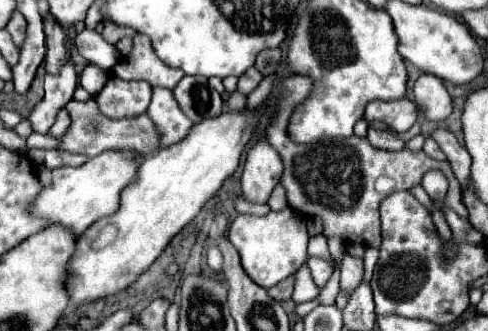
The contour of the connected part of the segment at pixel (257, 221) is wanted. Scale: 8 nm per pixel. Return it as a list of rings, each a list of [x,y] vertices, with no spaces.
[[[286,206],[278,212],[268,212],[266,216],[238,214],[238,218],[228,228],[228,240],[240,254],[240,264],[244,272],[262,288],[272,288],[280,280],[294,274],[308,258],[308,230],[306,218],[300,218],[294,208]]]

